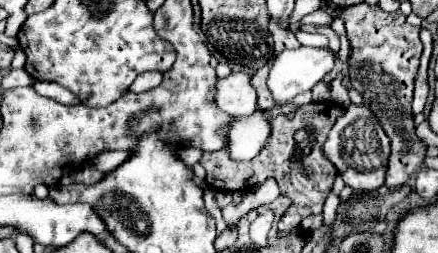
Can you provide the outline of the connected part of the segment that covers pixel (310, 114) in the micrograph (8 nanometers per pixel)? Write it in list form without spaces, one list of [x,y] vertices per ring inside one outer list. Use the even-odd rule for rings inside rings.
[[[311,102],[311,104],[301,106],[291,120],[283,114],[277,118],[271,118],[269,140],[253,160],[235,162],[229,156],[227,146],[223,146],[217,152],[205,152],[201,158],[201,164],[207,170],[207,182],[215,190],[235,192],[235,190],[249,190],[251,186],[261,184],[269,176],[275,178],[281,188],[281,194],[291,198],[291,202],[293,202],[289,206],[289,210],[283,214],[283,218],[279,220],[279,230],[281,232],[293,230],[297,224],[301,224],[303,218],[321,214],[323,202],[325,202],[327,194],[331,192],[337,170],[335,170],[335,166],[331,166],[331,162],[327,162],[327,158],[323,158],[321,148],[323,148],[323,142],[327,140],[329,130],[337,122],[337,118],[343,114],[345,114],[345,110],[339,108],[337,104]]]

